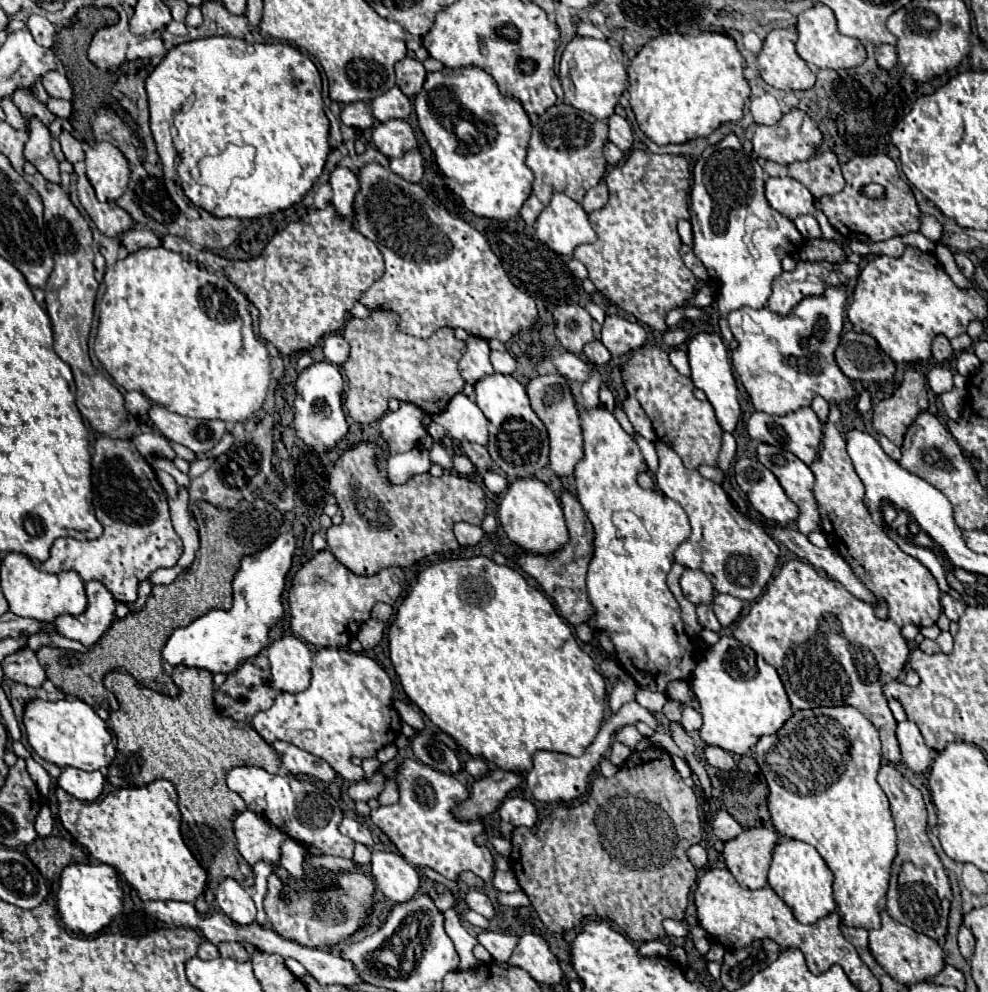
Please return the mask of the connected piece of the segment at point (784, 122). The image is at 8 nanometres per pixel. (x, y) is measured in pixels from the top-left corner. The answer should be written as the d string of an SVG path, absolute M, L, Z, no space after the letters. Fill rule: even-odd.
M792 108L790 112L786 112L772 126L756 126L754 136L752 136L754 152L758 156L762 156L766 160L772 160L772 162L778 162L778 164L792 164L796 160L808 160L820 144L822 144L822 132L812 122L812 118L798 108Z

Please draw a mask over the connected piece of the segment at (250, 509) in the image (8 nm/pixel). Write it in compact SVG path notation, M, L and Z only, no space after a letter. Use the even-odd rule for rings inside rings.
M256 498L254 502L242 500L232 510L222 510L222 508L216 508L216 506L212 506L212 504L204 502L204 500L198 500L192 506L192 514L194 514L196 524L198 524L200 547L195 554L193 563L190 564L190 568L184 570L172 584L168 584L168 586L154 586L152 588L152 594L150 594L150 598L146 602L146 606L138 614L128 614L126 618L116 620L106 630L106 634L100 638L100 652L98 652L98 644L90 652L86 652L84 656L80 652L66 652L66 650L48 648L48 646L42 646L36 652L40 664L44 666L44 670L48 674L48 680L54 682L54 686L60 688L64 694L70 694L70 696L74 696L78 700L84 700L92 708L104 708L108 712L118 710L118 700L114 698L112 692L106 690L102 682L108 672L112 672L112 670L124 670L124 672L132 674L138 682L144 682L144 686L150 688L150 690L154 690L154 692L166 694L170 698L176 698L178 696L176 684L162 670L162 648L164 648L166 640L170 638L170 634L176 628L188 626L192 620L204 616L212 608L220 608L220 610L232 608L232 586L230 584L232 584L234 574L238 572L240 558L246 556L246 554L264 550L268 544L272 544L272 540L280 534L278 530L280 530L282 522L284 522L282 520L282 514L270 502L260 500L260 498Z

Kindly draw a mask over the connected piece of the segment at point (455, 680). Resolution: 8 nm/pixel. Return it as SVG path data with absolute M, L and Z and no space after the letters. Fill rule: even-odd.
M486 556L444 560L420 572L418 582L398 608L398 618L390 626L388 640L390 640L390 660L394 664L396 674L400 672L400 684L406 696L430 718L432 724L436 724L442 732L450 734L462 748L466 748L470 756L484 758L502 770L526 774L532 768L532 756L536 750L554 750L568 756L582 756L600 730L606 706L606 682L600 676L600 672L596 672L594 660L580 648L570 626L564 622L564 618L558 616L554 604L550 604L550 600L542 592L534 590L524 580L524 576L514 568L500 566Z

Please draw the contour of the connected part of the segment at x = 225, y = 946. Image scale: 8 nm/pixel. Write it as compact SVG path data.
M220 942L218 950L220 950L222 958L232 958L232 960L238 960L238 962L250 960L246 948L242 944L238 944L238 942Z

